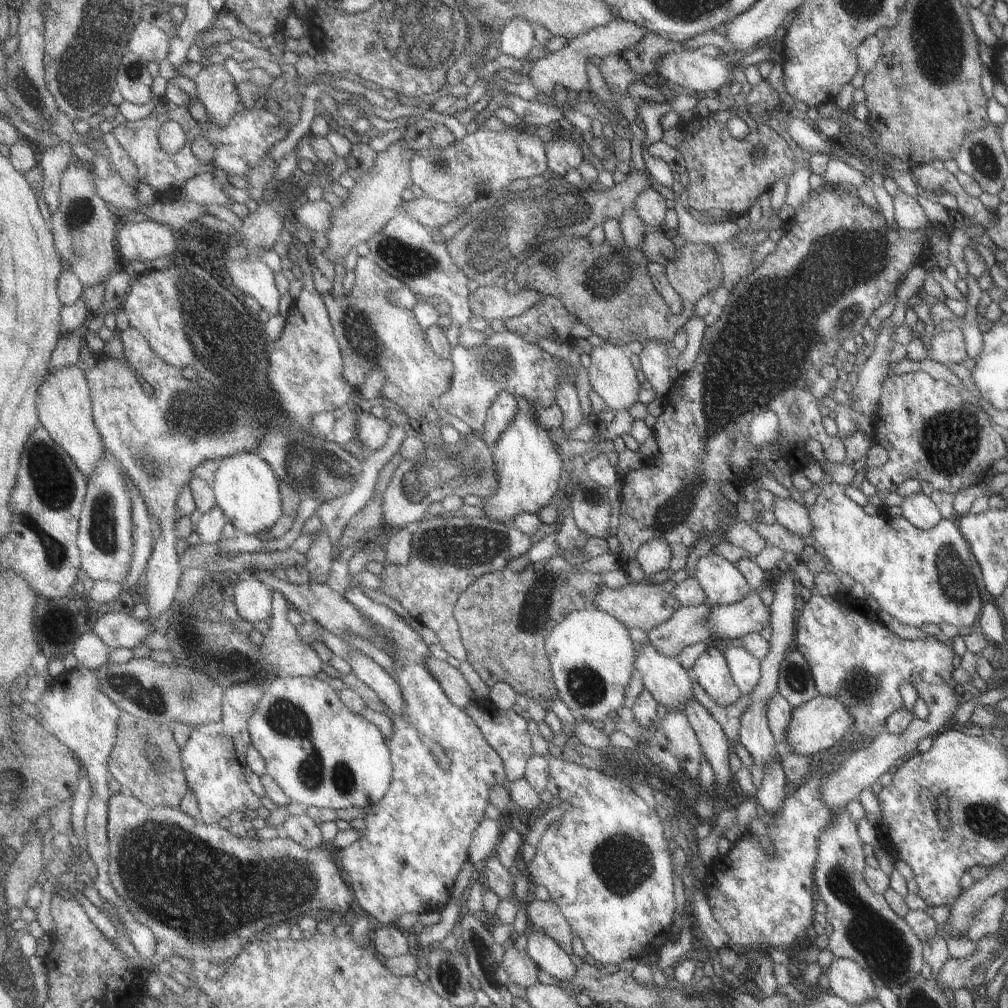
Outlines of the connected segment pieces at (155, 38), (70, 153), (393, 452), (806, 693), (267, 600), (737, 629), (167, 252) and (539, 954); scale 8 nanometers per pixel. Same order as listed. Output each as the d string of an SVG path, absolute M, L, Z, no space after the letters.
M142 19L132 34L128 51L138 53L148 61L160 62L171 55L172 39L166 30Z
M62 141L56 148L46 149L41 156L45 175L42 196L53 212L62 206L63 174L68 170L70 162L75 159L74 145L67 141Z
M406 425L394 426L392 428L392 436L390 436L390 442L386 444L382 450L372 451L372 456L368 460L361 460L362 472L360 472L360 480L356 480L356 488L352 488L352 492L348 492L346 496L340 496L336 500L325 502L318 508L316 514L320 514L320 518L324 521L324 529L330 534L332 542L336 546L335 550L340 548L340 540L348 528L348 524L352 522L352 519L366 508L366 505L376 495L376 484L378 484L378 476L380 472L386 468L386 464L395 460L399 456L400 446L404 444L404 440L408 438L408 432L406 432Z
M792 647L780 664L777 692L793 709L819 695L810 665L796 648Z
M252 576L241 577L236 582L235 600L243 620L270 621L273 616L274 588Z
M759 590L729 605L711 606L704 620L712 640L732 640L745 634L760 632L770 624L770 608L760 598Z
M154 219L122 224L119 229L119 252L126 259L151 263L162 256L172 257L181 248L174 230Z
M531 928L526 932L526 953L532 958L537 966L561 982L566 982L574 976L576 966L570 959L570 955L556 944L552 937L544 932L536 932Z

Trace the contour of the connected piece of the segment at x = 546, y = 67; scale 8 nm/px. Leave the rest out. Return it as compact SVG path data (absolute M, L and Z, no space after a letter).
M617 19L604 26L592 28L586 34L580 34L580 36L571 39L568 46L552 51L552 54L548 54L544 58L538 58L527 74L527 82L539 88L546 98L553 98L553 87L556 84L562 85L567 91L573 93L573 96L583 90L590 91L590 86L585 84L584 71L588 60L593 56L606 58L606 56L612 56L612 54L620 54L620 52L624 52L632 46L638 46L644 40L644 36L648 36L647 30L640 28L638 24L623 19Z

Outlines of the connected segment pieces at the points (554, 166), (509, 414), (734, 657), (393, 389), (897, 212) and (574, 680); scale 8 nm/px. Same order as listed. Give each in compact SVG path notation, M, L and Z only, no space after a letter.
M565 133L556 134L545 144L549 175L564 177L571 168L577 168L581 159L579 143Z
M498 394L482 428L481 436L489 446L498 442L508 424L512 424L514 416L518 414L518 407L518 398L515 395Z
M727 647L723 649L732 680L741 694L751 694L761 675L760 661L744 647Z
M371 256L359 257L354 272L356 280L350 294L324 296L336 324L336 336L343 347L344 376L348 384L357 391L374 370L384 368L388 378L381 398L392 400L403 409L413 406L421 418L431 418L434 401L438 402L452 388L455 379L453 360L436 354L428 331L422 328L412 310L400 308L390 300L392 290L407 287L403 280L376 264Z
M899 191L891 196L891 200L894 200L894 216L900 229L912 232L922 230L922 228L926 229L930 225L926 213L912 196Z
M585 608L570 612L548 633L545 650L558 696L580 718L602 725L623 706L624 690L636 674L637 645L628 630L611 614Z

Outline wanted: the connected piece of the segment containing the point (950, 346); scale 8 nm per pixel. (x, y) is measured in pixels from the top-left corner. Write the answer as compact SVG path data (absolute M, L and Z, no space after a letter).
M953 327L950 332L934 332L928 336L930 340L928 340L928 346L925 348L926 351L928 350L928 359L936 360L936 362L940 363L961 363L968 358L964 335L959 327Z

